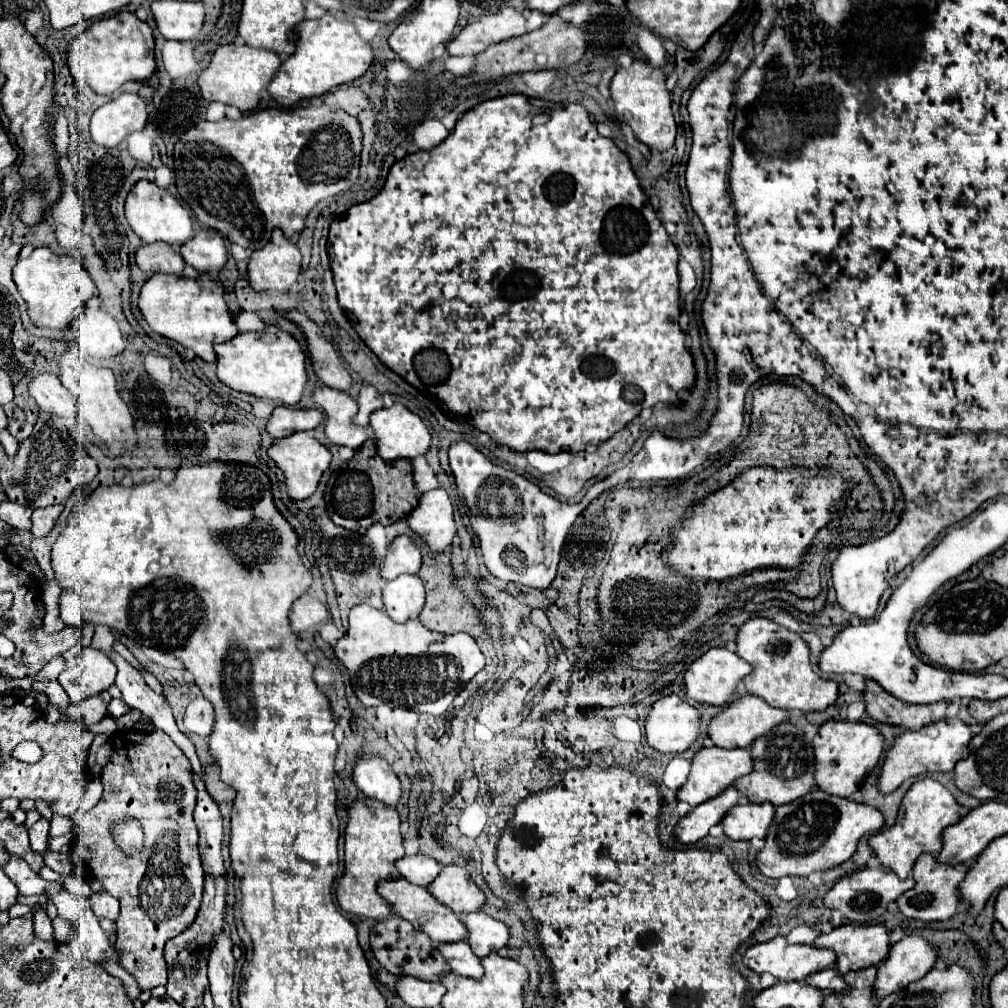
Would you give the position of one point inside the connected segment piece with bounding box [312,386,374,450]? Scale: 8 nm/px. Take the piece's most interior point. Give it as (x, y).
(339, 407)

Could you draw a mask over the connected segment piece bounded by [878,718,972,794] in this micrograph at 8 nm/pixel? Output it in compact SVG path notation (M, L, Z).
M942 718L938 722L932 722L920 730L906 730L902 732L892 748L886 752L886 758L882 762L882 770L878 776L878 790L882 794L894 792L904 780L930 774L930 772L950 772L954 770L958 760L964 760L968 756L968 742L972 740L970 728L960 722L958 718Z

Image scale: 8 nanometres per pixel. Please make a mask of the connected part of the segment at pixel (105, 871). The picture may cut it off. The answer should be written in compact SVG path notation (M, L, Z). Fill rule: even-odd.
M154 730L154 732L140 732L140 746L132 746L132 758L130 758L130 770L128 770L128 754L124 758L124 752L118 752L118 760L108 760L108 768L104 768L102 776L104 794L100 802L82 814L80 818L80 844L86 846L90 852L90 870L94 872L96 880L104 886L104 890L120 902L120 916L116 920L116 944L118 950L122 950L122 964L128 974L134 976L138 982L138 988L152 990L154 986L166 984L166 962L162 956L164 944L178 936L184 928L194 922L198 914L198 906L202 900L202 866L198 856L198 830L192 818L194 802L196 802L196 786L192 780L190 762L186 762L184 754L174 746L174 742L168 738L166 732ZM122 818L134 818L144 834L146 834L146 846L138 854L122 854L122 848L116 846L112 830L114 822L122 822Z

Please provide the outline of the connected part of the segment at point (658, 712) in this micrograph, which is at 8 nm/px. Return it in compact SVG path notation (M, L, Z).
M670 694L652 704L644 728L650 748L662 754L680 754L698 738L700 716L692 704Z

